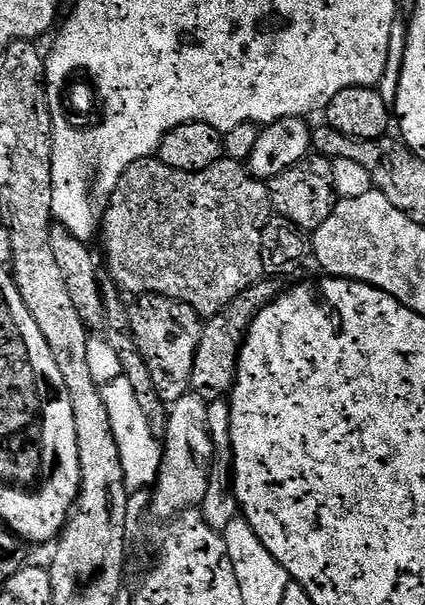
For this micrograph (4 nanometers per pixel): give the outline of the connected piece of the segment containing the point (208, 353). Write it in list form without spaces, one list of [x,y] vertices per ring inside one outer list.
[[[261,279],[253,287],[241,291],[217,316],[204,324],[201,343],[197,343],[197,355],[193,359],[193,375],[190,392],[205,402],[221,401],[235,386],[235,372],[239,362],[239,352],[251,320],[260,313],[281,292],[281,285],[275,279]]]

